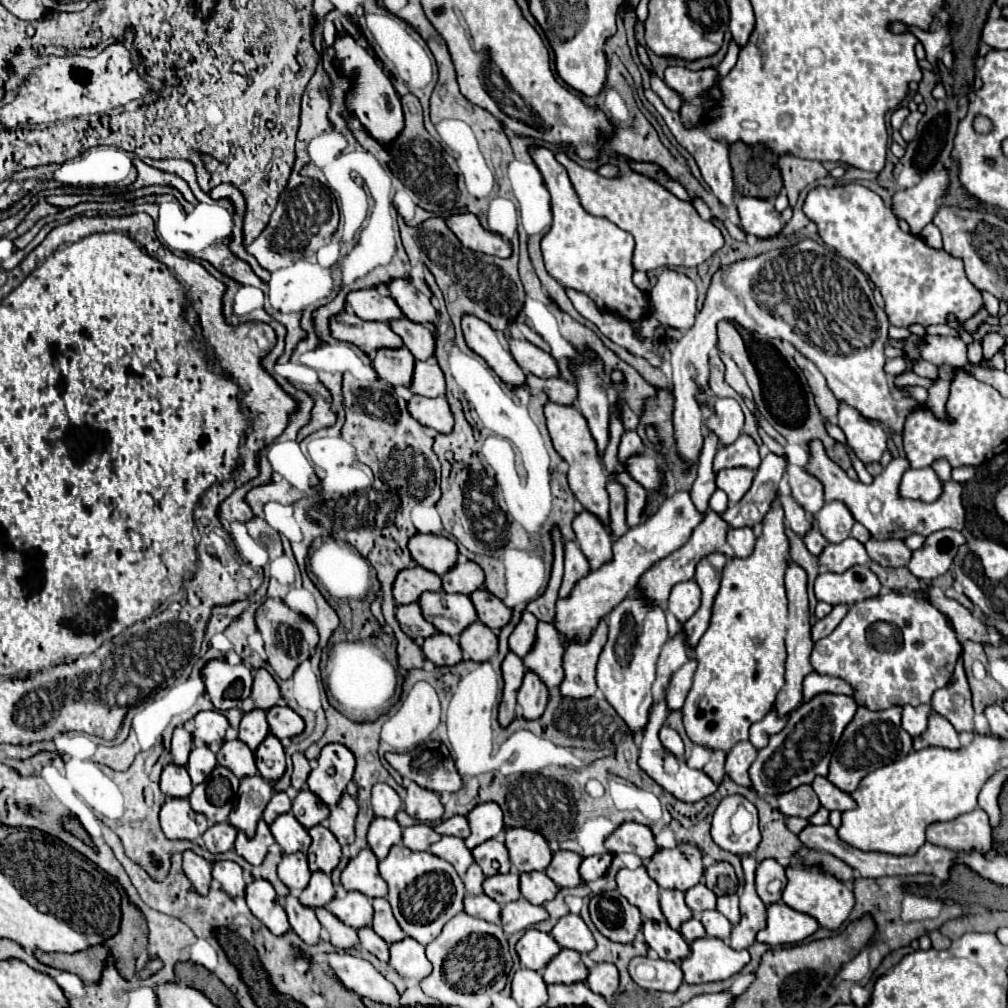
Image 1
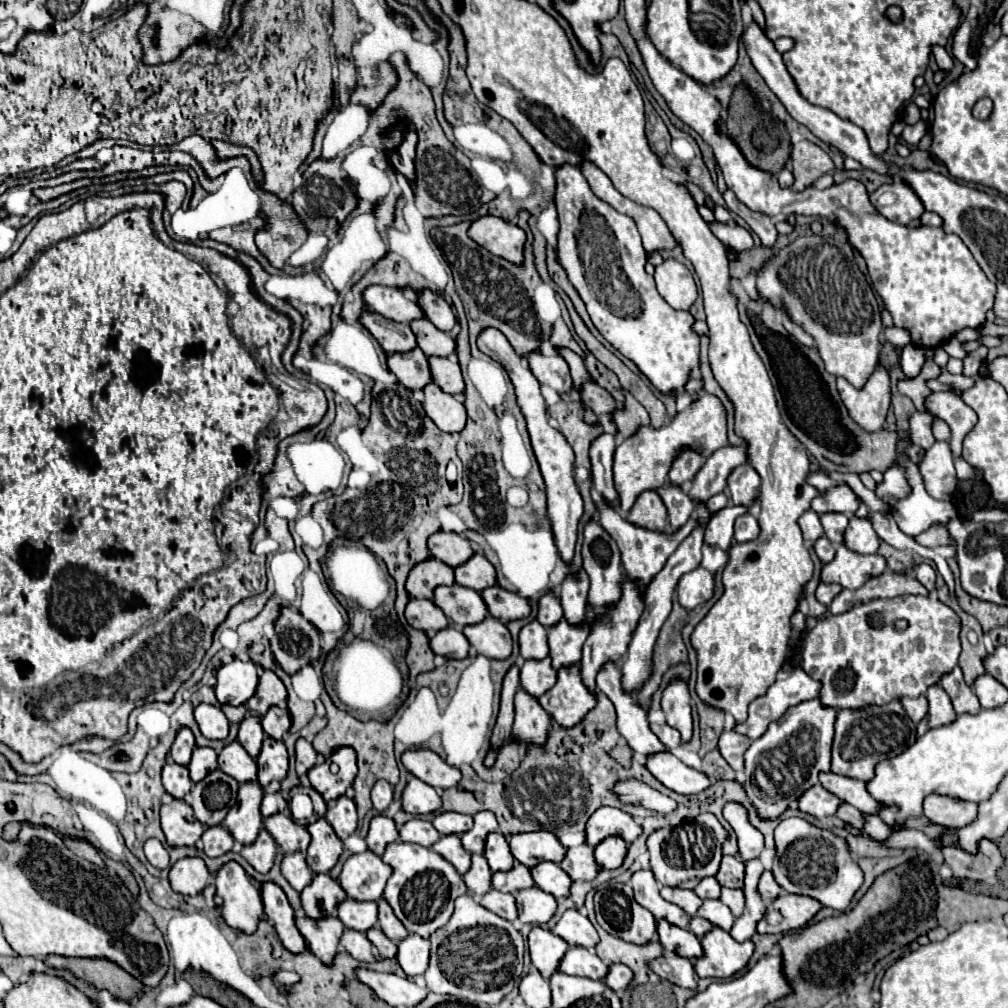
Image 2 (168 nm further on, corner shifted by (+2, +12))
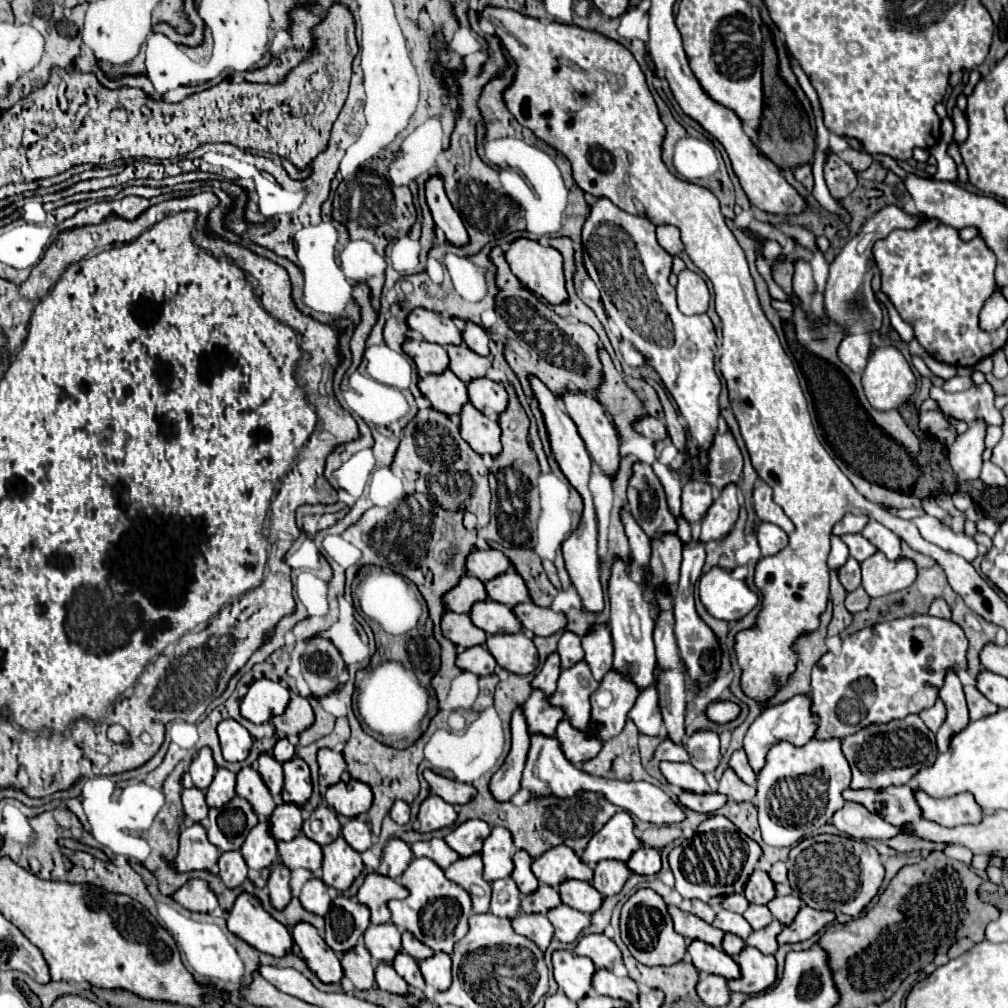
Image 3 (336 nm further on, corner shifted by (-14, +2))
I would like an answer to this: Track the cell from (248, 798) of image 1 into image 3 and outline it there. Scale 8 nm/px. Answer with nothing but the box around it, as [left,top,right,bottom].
[240,818,278,870]

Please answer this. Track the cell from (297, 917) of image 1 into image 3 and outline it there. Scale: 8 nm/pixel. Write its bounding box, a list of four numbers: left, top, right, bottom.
[340,942,374,990]

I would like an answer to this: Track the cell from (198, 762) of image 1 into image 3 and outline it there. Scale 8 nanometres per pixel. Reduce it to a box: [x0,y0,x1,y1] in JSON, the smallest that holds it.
[206,768,236,806]

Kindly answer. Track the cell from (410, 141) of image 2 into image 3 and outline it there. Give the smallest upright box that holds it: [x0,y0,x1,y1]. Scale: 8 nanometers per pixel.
[424,176,468,246]

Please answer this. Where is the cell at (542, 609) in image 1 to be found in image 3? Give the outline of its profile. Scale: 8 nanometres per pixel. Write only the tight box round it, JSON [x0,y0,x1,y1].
[558,630,584,668]

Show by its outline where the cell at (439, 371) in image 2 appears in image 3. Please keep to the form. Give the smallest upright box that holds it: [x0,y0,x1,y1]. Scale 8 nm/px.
[466,378,508,420]

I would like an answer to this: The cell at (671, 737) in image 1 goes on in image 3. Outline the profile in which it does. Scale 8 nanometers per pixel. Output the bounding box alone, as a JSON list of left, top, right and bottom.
[654,738,690,762]

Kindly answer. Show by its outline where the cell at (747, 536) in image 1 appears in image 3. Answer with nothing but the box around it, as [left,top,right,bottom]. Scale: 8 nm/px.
[756,522,788,556]

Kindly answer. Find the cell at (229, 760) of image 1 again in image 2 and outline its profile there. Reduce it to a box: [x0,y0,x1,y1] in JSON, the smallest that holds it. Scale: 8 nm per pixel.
[218,742,256,784]

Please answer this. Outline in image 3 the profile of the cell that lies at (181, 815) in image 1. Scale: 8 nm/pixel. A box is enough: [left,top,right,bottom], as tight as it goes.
[174,824,220,870]

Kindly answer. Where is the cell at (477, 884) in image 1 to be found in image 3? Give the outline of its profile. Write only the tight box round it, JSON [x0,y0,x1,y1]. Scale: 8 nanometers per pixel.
[490,878,520,918]

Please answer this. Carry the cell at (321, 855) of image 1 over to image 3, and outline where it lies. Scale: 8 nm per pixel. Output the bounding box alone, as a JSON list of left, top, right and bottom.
[322,836,362,892]

